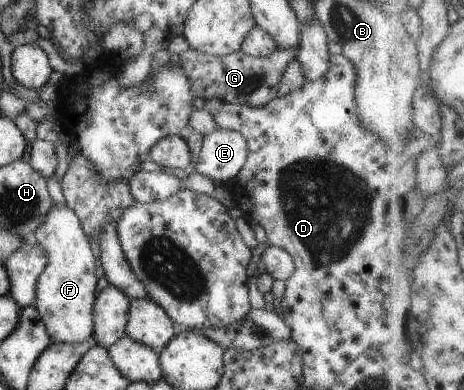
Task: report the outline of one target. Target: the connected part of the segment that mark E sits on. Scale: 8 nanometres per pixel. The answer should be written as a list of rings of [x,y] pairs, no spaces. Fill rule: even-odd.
[[[218,126],[213,132],[204,135],[199,158],[190,169],[214,181],[226,184],[229,178],[239,174],[248,157],[248,152],[247,139],[239,131],[224,129]]]

